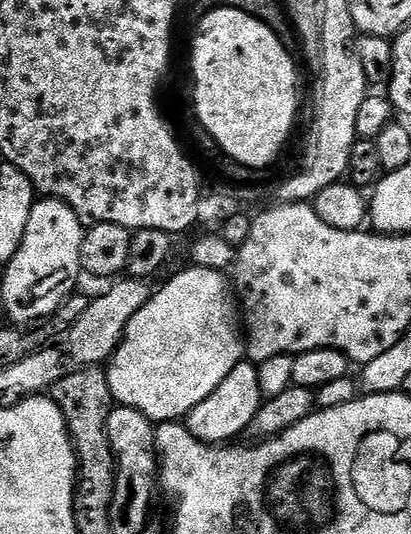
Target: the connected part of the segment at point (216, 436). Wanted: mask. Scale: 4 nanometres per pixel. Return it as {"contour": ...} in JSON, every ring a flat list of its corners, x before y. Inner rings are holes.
{"contour":[[244,359,237,367,233,367,233,371,229,371,229,375,225,375,225,379,221,379,217,391,213,391,209,399,201,399,201,403,197,403,197,407,187,413,185,424,188,431,204,445,219,447,244,436,249,423,253,421,253,415,257,415,264,400,259,387,258,368]]}

